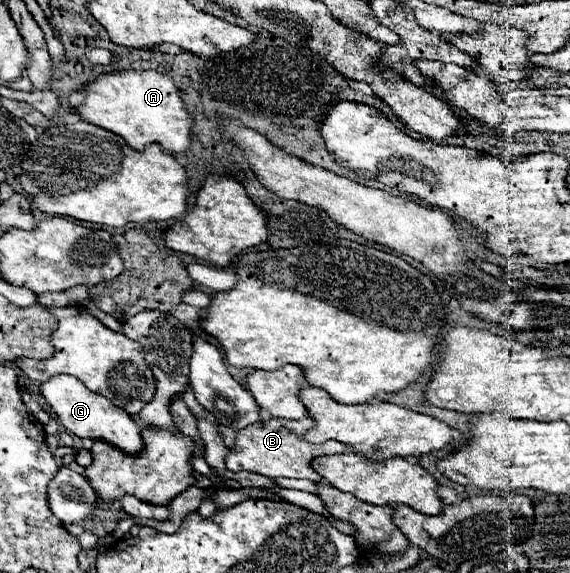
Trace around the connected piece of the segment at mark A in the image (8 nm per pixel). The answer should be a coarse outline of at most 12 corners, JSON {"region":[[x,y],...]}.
{"region":[[157,71],[85,83],[75,113],[135,151],[185,151],[191,117]]}

